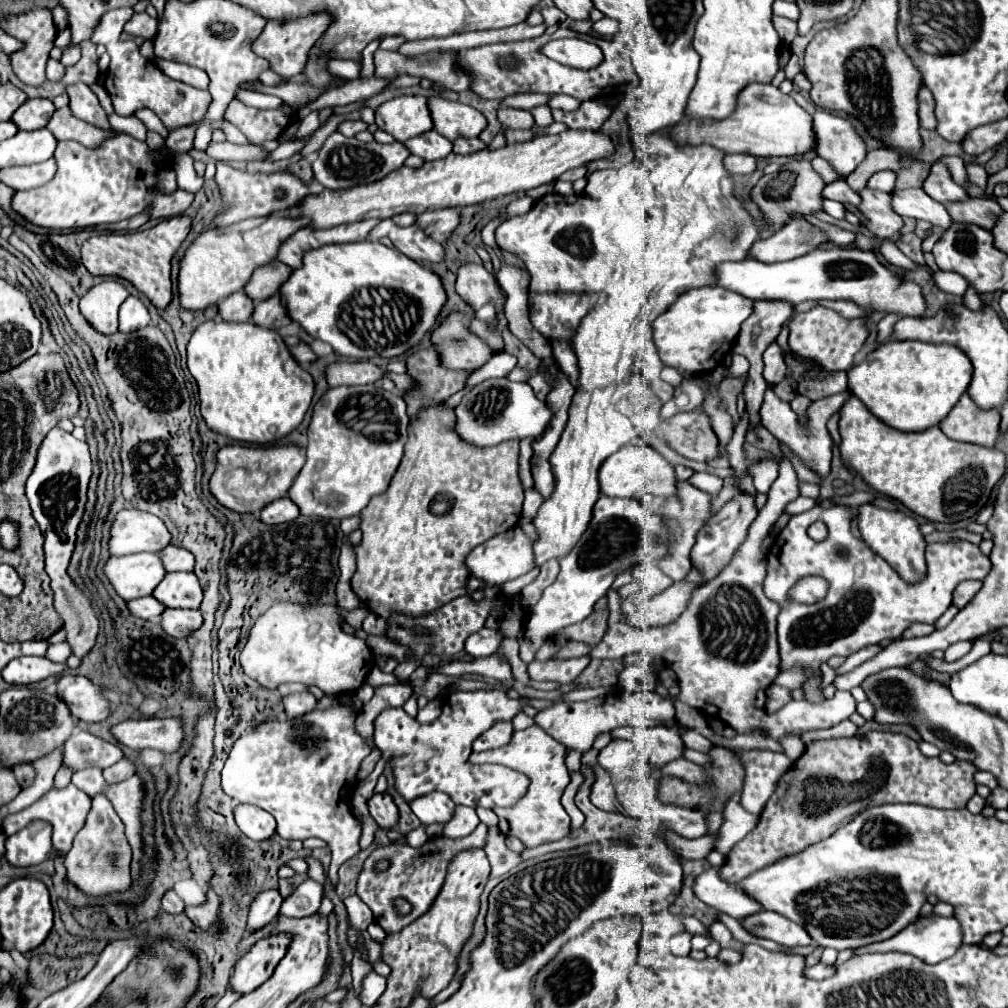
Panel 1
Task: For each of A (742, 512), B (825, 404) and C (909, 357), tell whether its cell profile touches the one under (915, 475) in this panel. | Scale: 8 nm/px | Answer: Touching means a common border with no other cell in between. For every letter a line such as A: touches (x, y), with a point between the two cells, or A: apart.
A: apart
B: touches (843, 403)
C: touches (887, 423)

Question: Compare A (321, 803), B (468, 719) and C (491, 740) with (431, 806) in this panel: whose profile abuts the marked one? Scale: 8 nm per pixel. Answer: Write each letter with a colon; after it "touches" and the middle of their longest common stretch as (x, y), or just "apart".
A: apart
B: touches (436, 791)
C: apart

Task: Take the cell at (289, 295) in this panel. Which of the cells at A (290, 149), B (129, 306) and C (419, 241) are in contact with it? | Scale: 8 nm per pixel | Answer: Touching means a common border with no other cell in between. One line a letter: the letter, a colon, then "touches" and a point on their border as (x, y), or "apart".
A: apart
B: apart
C: touches (405, 254)

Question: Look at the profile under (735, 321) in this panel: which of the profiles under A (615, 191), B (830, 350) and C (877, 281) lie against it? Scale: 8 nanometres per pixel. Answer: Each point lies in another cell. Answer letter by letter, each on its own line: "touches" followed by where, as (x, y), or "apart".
A: touches (665, 311)
B: apart
C: touches (735, 291)

